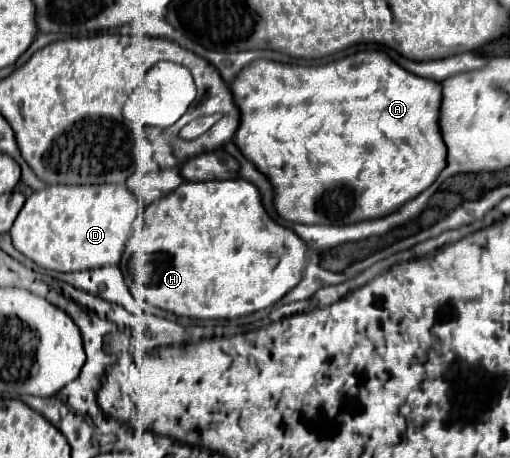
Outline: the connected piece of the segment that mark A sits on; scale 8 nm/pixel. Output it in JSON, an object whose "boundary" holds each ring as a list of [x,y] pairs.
{"boundary":[[[365,50],[325,66],[297,66],[297,64],[281,64],[273,60],[257,60],[245,66],[241,74],[237,74],[237,78],[231,84],[231,92],[241,112],[241,124],[235,134],[235,142],[245,154],[245,158],[249,158],[271,180],[275,188],[273,204],[283,220],[297,222],[297,224],[353,224],[361,220],[381,218],[399,210],[409,200],[417,198],[425,188],[429,188],[435,182],[435,178],[447,166],[447,146],[441,138],[441,128],[437,122],[439,108],[441,108],[441,84],[403,70],[385,52]]]}

